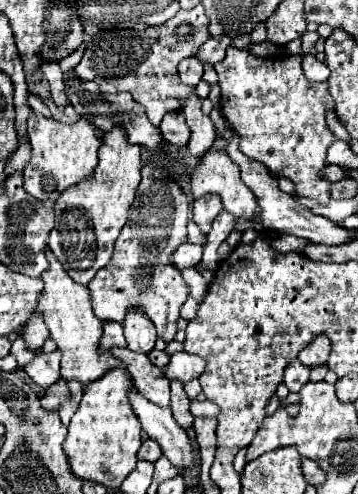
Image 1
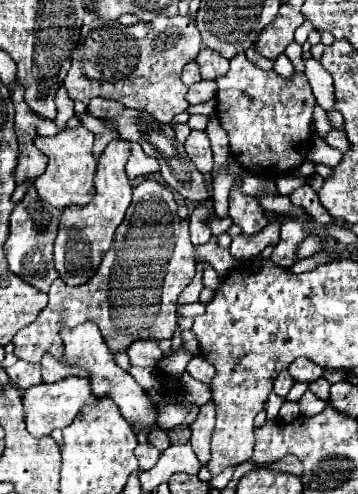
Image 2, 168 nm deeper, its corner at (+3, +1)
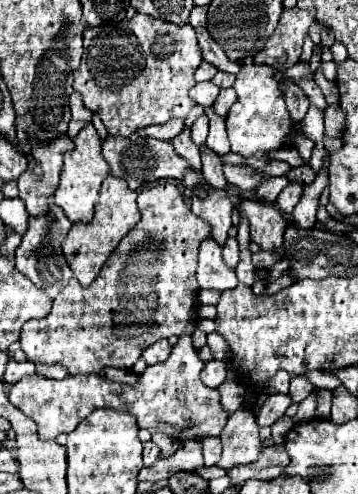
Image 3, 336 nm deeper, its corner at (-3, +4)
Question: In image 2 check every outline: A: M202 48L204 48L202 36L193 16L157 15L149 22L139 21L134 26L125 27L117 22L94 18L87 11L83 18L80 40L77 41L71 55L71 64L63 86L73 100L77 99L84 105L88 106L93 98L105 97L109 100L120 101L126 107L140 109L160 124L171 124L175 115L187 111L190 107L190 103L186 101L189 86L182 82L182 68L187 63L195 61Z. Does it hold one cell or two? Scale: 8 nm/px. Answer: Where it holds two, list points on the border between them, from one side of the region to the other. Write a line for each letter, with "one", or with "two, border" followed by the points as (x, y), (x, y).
A: one

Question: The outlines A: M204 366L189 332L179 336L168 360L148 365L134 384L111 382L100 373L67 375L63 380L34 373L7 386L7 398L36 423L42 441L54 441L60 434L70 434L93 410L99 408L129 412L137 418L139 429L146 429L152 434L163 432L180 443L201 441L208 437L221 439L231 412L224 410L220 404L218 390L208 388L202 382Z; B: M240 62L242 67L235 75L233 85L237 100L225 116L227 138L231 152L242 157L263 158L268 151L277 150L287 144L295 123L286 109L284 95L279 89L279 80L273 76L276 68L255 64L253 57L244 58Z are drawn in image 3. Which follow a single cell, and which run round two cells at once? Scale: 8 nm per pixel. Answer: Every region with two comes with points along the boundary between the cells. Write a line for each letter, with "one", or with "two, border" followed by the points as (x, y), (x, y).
A: one
B: one

